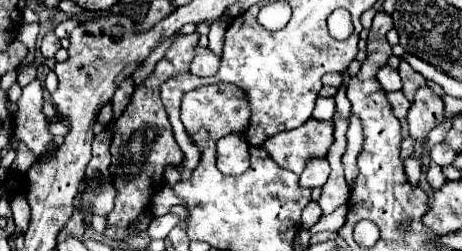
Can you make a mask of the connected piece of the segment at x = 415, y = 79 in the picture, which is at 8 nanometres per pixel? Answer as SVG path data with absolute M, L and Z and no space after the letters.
M401 58L401 64L399 64L399 74L401 74L401 80L403 80L401 92L413 102L413 94L415 94L415 90L417 90L419 86L425 84L425 78L423 78L419 72L415 72L415 70L409 66L409 62L403 60L403 58Z

